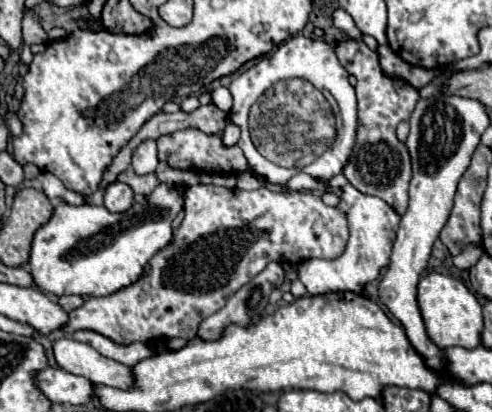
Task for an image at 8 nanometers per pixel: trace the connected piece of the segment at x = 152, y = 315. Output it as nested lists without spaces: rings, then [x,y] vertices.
[[[192,185],[184,195],[186,217],[174,233],[174,243],[150,259],[146,275],[142,275],[138,283],[108,297],[90,297],[82,307],[70,311],[68,323],[62,327],[66,335],[88,329],[112,339],[118,345],[150,345],[152,341],[170,337],[190,341],[196,337],[198,323],[218,313],[226,305],[226,299],[244,287],[250,279],[254,279],[254,275],[258,275],[270,261],[298,265],[302,259],[310,257],[334,259],[344,251],[346,245],[346,217],[336,207],[324,205],[322,199],[314,193],[272,193],[266,187],[260,187],[256,191],[242,191],[238,187],[226,189],[216,185]]]

